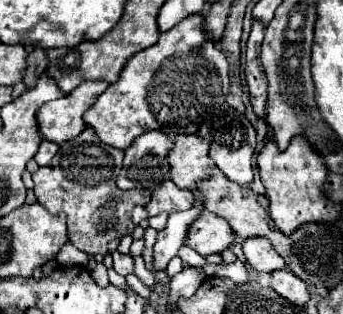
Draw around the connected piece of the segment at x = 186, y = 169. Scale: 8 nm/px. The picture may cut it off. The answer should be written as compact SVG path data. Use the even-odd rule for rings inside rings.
M178 135L174 147L168 151L170 177L180 189L194 189L194 185L216 171L216 163L208 157L208 141L200 135Z

